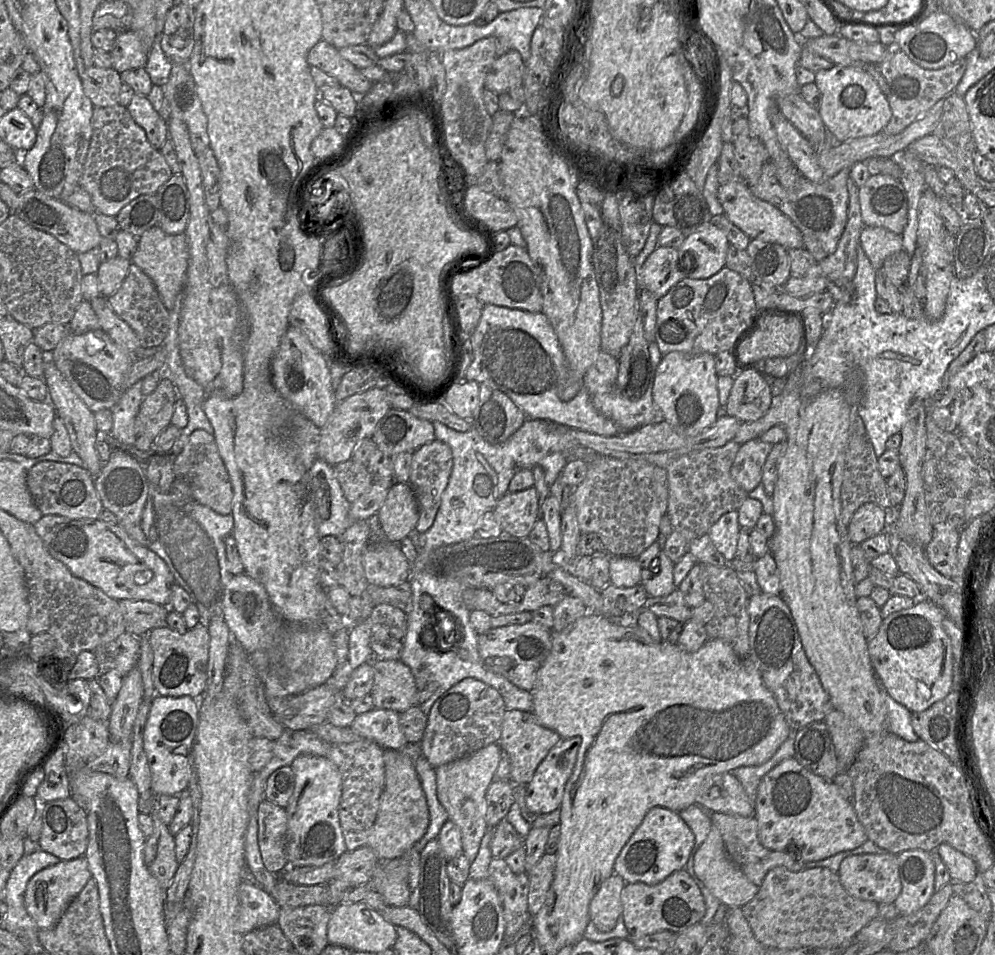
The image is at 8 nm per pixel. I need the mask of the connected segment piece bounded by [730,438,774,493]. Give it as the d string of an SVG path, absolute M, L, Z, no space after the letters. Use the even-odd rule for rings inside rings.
M758 438L740 445L731 466L730 475L747 493L761 483L763 466L773 446Z

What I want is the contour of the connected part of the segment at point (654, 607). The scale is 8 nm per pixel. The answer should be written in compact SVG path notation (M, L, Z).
M679 589L663 597L649 597L645 603L629 616L639 616L642 612L650 611L657 617L668 617L681 623L691 620L691 608L687 606Z

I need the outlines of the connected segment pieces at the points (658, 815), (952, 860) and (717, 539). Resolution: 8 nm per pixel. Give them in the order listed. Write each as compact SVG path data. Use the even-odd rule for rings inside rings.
M661 806L653 807L621 849L614 864L614 873L626 883L658 884L673 872L684 869L694 841L693 832L678 812Z
M947 843L940 844L936 852L946 865L952 883L969 883L976 878L978 869L970 856L959 852Z
M733 510L722 515L708 530L717 551L729 564L735 556L741 526L738 522L738 511Z

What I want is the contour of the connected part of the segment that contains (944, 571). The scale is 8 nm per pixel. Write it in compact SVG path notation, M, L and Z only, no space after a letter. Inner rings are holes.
M949 524L933 528L930 542L925 547L928 561L944 577L951 578L957 564L960 531Z

